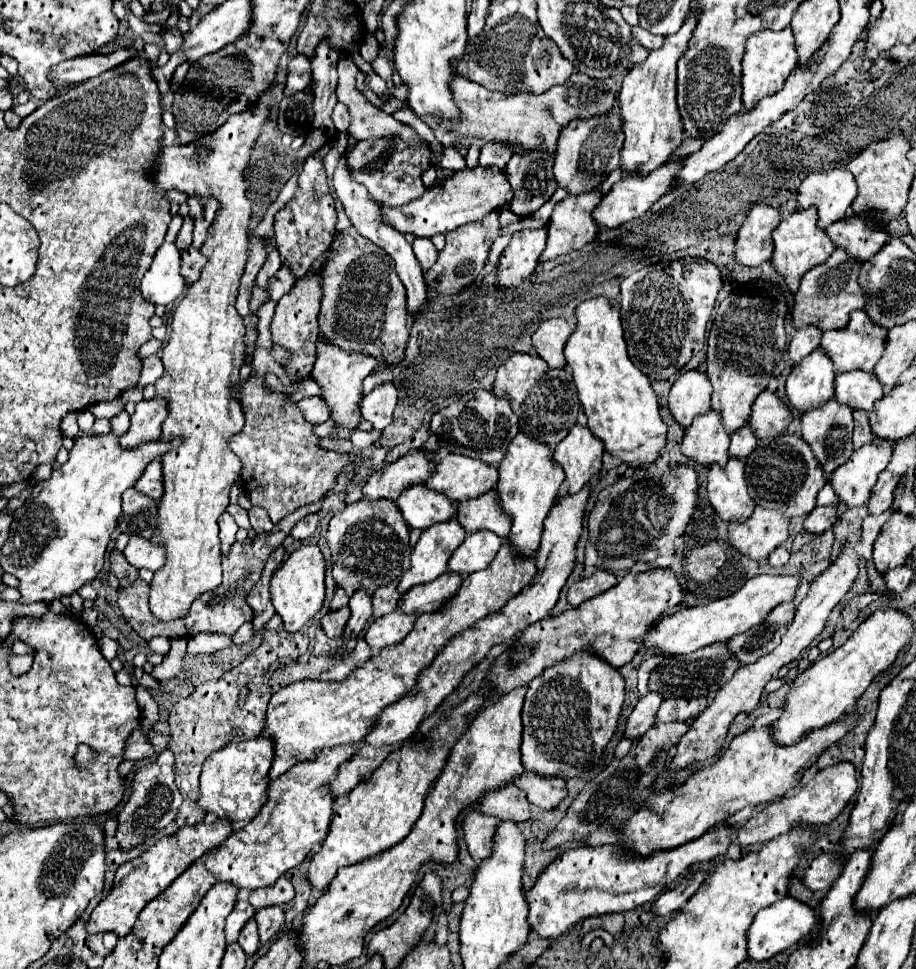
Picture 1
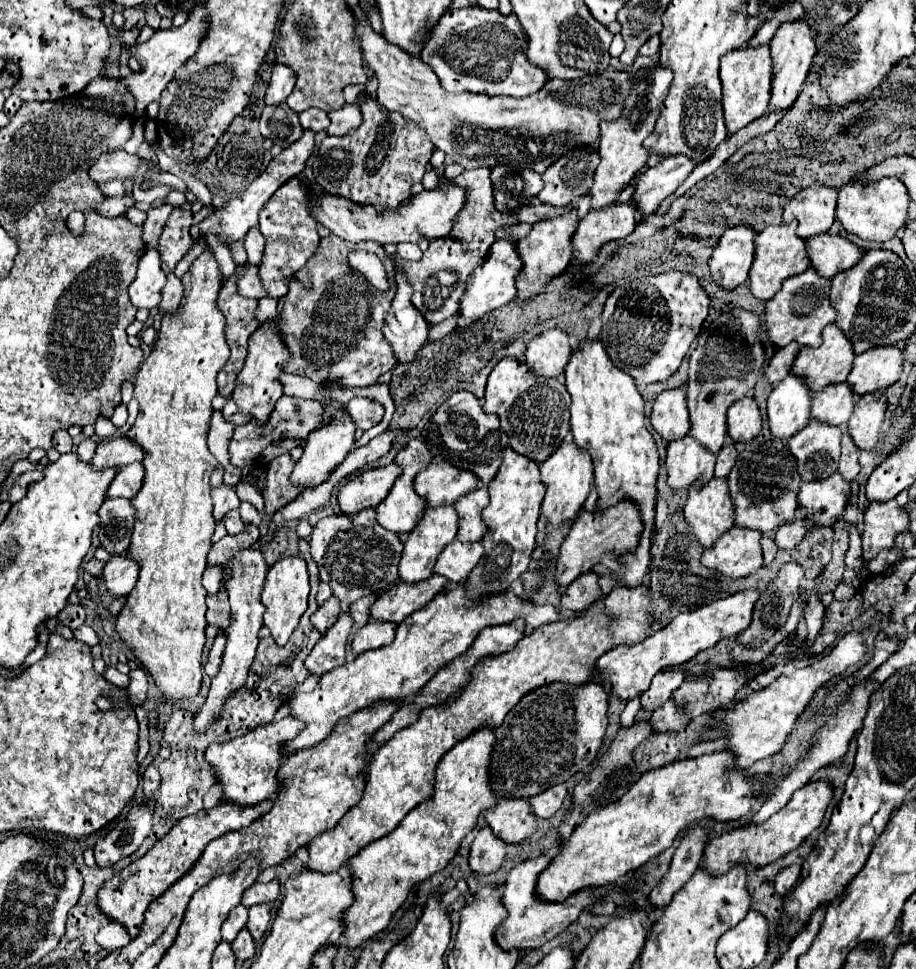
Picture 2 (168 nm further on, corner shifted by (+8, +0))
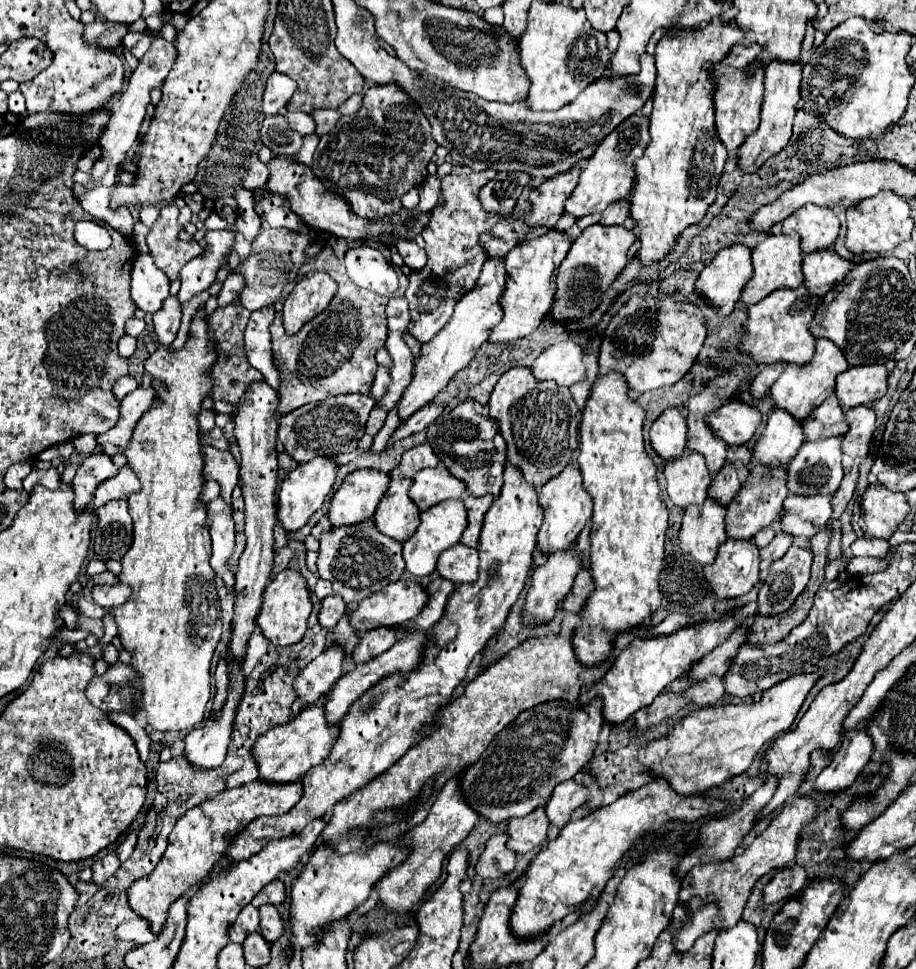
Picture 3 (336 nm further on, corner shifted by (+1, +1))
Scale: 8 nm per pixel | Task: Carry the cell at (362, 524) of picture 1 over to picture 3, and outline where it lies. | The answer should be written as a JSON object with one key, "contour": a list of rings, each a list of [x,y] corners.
{"contour":[[[366,519],[356,525],[334,527],[320,535],[318,575],[320,579],[332,581],[334,593],[342,595],[346,605],[356,605],[360,603],[360,599],[374,595],[388,583],[398,581],[402,573],[404,573],[402,543],[380,533],[372,519]]]}

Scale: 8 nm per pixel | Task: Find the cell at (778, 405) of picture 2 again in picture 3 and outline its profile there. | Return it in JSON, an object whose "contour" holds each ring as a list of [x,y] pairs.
{"contour":[[[774,407],[772,415],[758,439],[756,447],[752,449],[752,463],[772,465],[772,463],[790,463],[796,455],[800,445],[804,443],[804,429],[802,421],[790,415],[786,409]]]}

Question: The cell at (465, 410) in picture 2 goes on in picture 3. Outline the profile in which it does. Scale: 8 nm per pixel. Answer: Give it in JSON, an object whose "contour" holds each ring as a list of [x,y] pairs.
{"contour":[[[466,399],[450,413],[442,413],[434,423],[428,425],[428,443],[448,471],[462,479],[474,495],[500,495],[506,465],[506,443],[500,435],[498,423],[488,415],[486,405]]]}

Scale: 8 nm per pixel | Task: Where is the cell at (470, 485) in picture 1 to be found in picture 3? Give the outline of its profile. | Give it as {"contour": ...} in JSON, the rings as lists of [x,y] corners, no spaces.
{"contour":[[[444,465],[434,469],[422,469],[410,487],[410,499],[420,507],[420,511],[438,505],[444,499],[462,499],[466,493],[466,483],[450,475]]]}

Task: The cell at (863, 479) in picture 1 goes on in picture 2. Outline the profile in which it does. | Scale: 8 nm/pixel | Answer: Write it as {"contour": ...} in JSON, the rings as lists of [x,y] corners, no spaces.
{"contour":[[[833,474],[825,480],[803,482],[797,494],[797,504],[805,510],[805,518],[815,526],[833,526],[845,512],[849,494],[849,482],[839,474]]]}

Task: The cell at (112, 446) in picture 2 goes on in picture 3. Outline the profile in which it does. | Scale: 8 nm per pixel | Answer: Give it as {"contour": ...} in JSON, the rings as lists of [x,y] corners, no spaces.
{"contour":[[[96,451],[96,453],[88,455],[82,461],[82,467],[78,469],[78,473],[76,473],[74,481],[72,481],[74,493],[76,493],[74,505],[78,509],[84,509],[90,503],[90,499],[92,499],[98,483],[102,483],[104,479],[116,475],[118,471],[120,469],[114,465],[112,457],[106,455],[104,451]]]}

